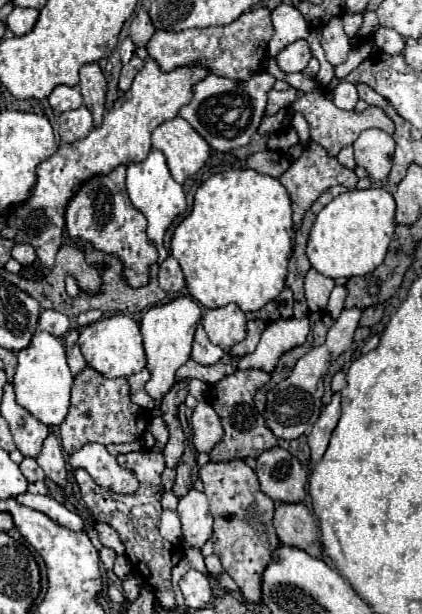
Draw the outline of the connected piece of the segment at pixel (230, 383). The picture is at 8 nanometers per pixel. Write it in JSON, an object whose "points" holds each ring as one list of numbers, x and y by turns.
{"points":[[237,370,235,374,219,380,217,384,209,386,209,402,211,406,215,408,215,412,219,414,221,422,223,422,223,428,225,428,225,436,223,440,213,448,213,452,209,454,211,456,211,462,227,462,227,460,245,460,247,456,253,456,257,458,261,452,273,448,273,446,281,446,285,450,289,450,291,454,295,454,301,464,309,464,309,446,307,446,307,438,305,436,299,436,295,440,281,440,281,438,275,438,273,432,267,428,265,424,265,418,257,412,255,408,255,402,253,402,253,396,255,392,265,384,269,382,269,374,263,372,263,370]]}

